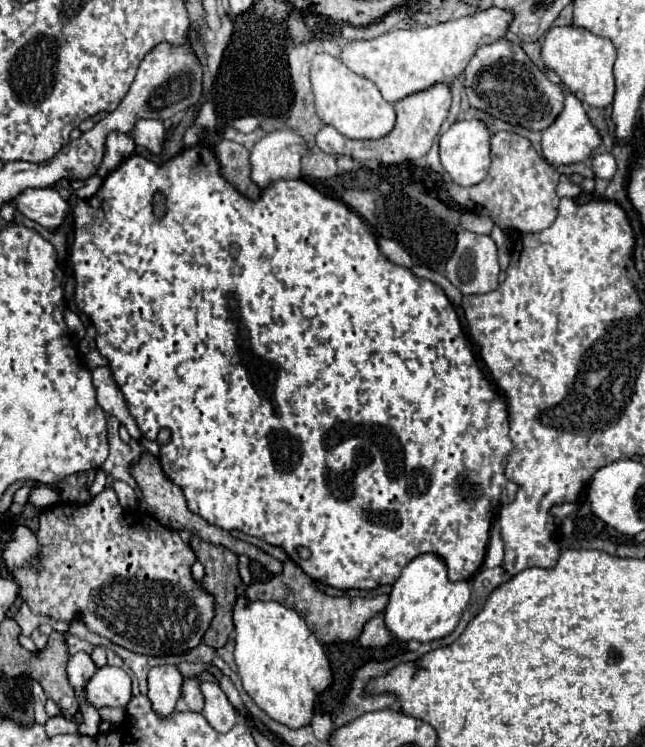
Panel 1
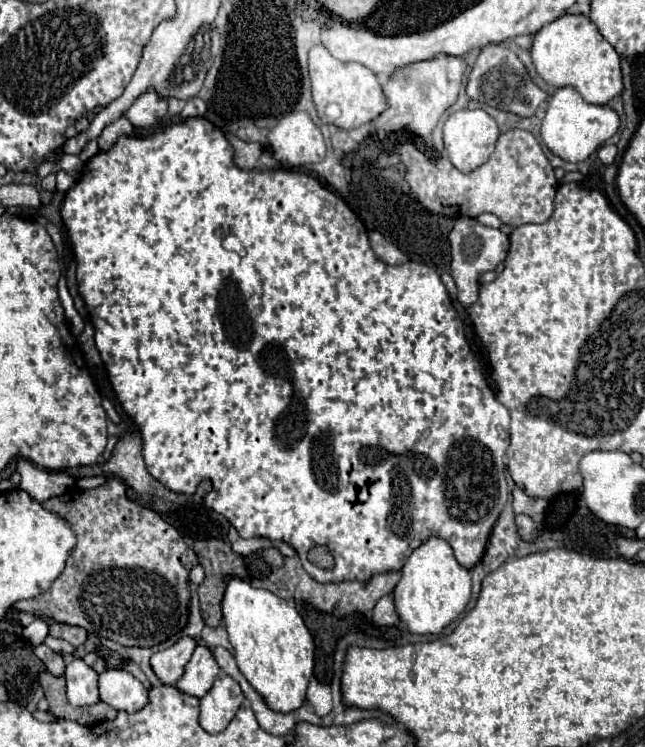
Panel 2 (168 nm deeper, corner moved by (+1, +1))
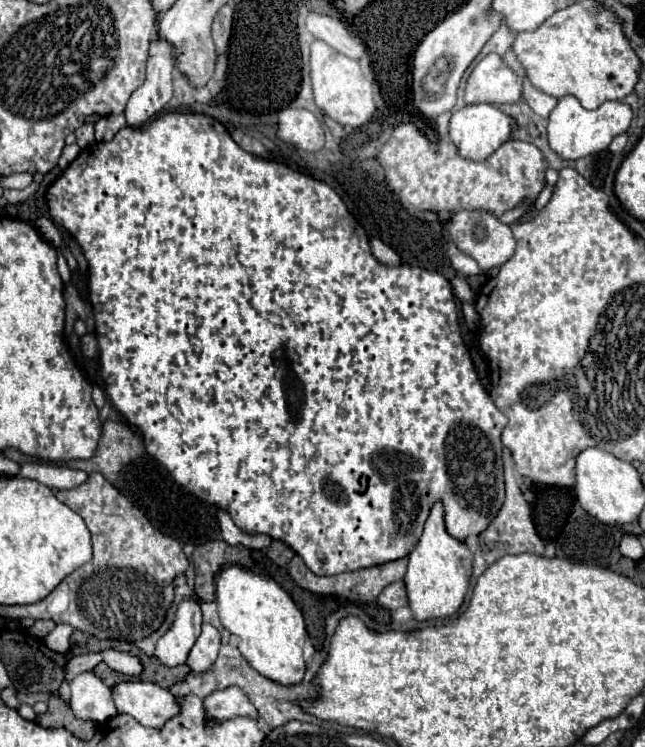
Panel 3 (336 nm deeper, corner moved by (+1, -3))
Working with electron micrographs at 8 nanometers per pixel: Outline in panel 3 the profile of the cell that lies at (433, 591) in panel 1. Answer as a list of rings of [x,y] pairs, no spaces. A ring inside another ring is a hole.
[[[434,503],[430,509],[430,515],[424,525],[424,533],[418,541],[418,545],[410,553],[408,571],[404,575],[406,591],[408,591],[408,603],[418,621],[426,619],[438,619],[438,617],[452,617],[470,587],[470,575],[472,575],[472,563],[474,555],[466,547],[464,541],[458,541],[446,531],[444,523],[444,507],[442,503]]]

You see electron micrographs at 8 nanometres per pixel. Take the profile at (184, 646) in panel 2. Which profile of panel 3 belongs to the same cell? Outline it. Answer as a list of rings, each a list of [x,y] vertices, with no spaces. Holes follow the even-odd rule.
[[[182,599],[176,609],[176,619],[156,643],[156,657],[166,667],[176,667],[186,661],[190,647],[200,635],[202,611],[198,599]]]

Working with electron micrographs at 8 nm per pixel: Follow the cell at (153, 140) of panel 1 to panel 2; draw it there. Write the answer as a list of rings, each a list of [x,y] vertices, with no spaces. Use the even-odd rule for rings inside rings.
[[[146,91],[146,95],[140,95],[134,101],[134,105],[126,111],[126,117],[134,127],[148,129],[164,119],[166,107],[168,107],[166,99],[158,99],[154,91]]]

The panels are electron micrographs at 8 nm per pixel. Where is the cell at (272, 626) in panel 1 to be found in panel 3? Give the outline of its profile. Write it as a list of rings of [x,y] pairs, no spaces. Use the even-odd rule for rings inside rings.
[[[228,565],[222,569],[216,583],[216,603],[222,625],[242,639],[238,649],[260,675],[282,685],[302,681],[306,669],[302,657],[306,635],[304,617],[292,597],[272,577],[256,575],[240,565]]]

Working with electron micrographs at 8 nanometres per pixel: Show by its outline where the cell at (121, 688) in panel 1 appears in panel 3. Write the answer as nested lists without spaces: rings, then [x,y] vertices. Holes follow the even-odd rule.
[[[124,681],[112,689],[118,713],[130,713],[144,727],[160,729],[180,713],[178,697],[156,683]]]

